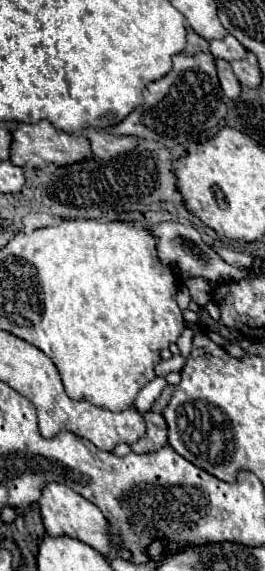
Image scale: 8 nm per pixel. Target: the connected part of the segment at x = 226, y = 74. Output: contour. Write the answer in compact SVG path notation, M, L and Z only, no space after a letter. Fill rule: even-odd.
M216 59L216 69L218 69L218 79L222 83L222 89L224 89L224 95L228 99L238 99L240 97L240 81L236 79L236 75L232 73L232 67L228 61L224 59Z

